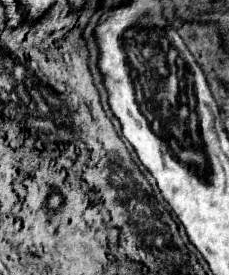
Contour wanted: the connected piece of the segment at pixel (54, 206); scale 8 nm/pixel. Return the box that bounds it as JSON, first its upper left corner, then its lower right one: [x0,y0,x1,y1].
[44,190,64,212]

